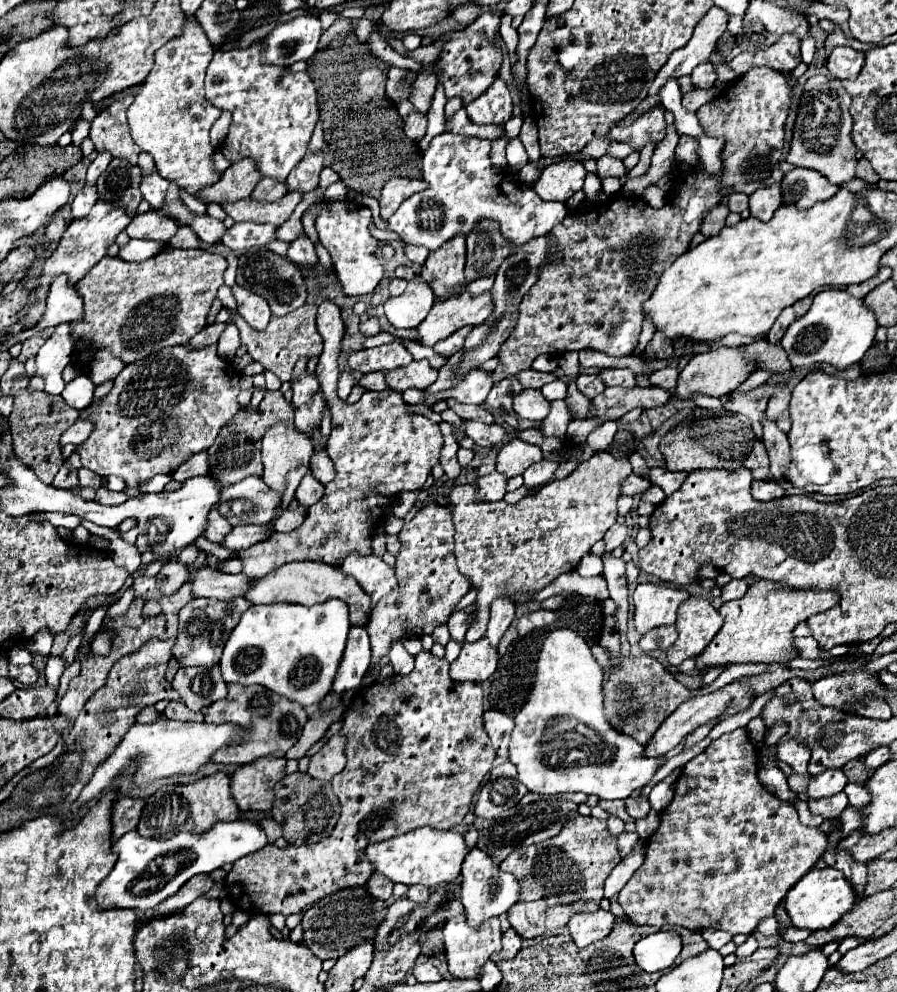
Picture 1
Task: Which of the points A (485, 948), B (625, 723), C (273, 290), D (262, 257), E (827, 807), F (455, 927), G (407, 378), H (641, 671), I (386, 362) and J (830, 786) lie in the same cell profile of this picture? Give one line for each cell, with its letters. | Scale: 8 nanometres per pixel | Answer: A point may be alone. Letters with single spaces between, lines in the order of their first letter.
A F
B H
C D
E
G
I
J

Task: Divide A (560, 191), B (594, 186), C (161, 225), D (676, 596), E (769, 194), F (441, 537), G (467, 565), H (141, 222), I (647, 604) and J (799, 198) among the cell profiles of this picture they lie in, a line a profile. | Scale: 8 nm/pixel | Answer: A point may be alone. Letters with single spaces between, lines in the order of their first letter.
A
B
C H
D I
E
F
G
J

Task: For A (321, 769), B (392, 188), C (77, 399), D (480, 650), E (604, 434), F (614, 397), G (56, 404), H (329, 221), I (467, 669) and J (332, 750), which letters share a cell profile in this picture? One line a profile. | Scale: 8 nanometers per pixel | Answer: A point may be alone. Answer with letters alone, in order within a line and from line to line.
A J
B
C
D I
E
F
G
H

